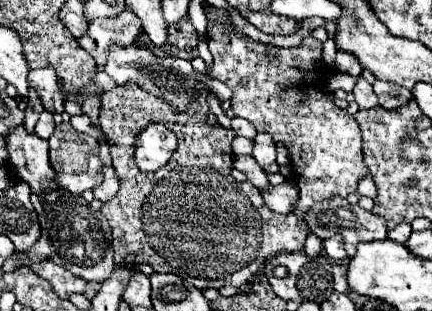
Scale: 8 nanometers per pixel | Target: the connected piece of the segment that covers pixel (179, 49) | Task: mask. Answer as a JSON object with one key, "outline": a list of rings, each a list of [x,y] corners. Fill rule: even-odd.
{"outline":[[[179,20],[177,24],[169,24],[167,40],[163,46],[151,44],[149,36],[145,36],[143,32],[141,32],[141,36],[137,36],[137,46],[143,44],[155,56],[159,54],[161,58],[175,56],[175,58],[183,58],[183,60],[193,60],[197,56],[197,42],[199,42],[199,34],[189,20],[183,20],[183,22]]]}

